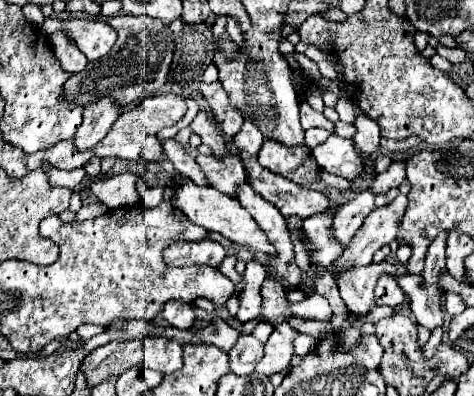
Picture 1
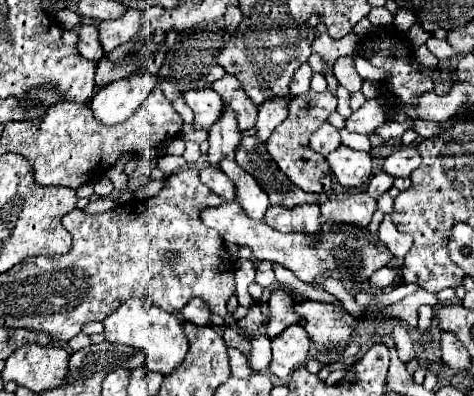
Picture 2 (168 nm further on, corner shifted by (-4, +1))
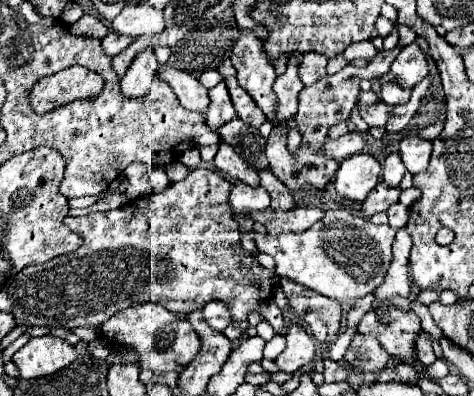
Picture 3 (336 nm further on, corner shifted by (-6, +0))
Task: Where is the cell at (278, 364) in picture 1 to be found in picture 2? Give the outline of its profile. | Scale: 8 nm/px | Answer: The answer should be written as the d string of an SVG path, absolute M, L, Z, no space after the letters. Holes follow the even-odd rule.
M290 325L278 337L272 339L272 363L270 373L286 379L296 367L304 365L310 351L310 337L302 325Z

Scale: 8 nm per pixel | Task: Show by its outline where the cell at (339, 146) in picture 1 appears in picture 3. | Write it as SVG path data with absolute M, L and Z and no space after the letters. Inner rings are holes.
M352 154L340 162L340 168L334 176L336 192L344 198L362 202L364 196L378 184L380 162L370 154Z

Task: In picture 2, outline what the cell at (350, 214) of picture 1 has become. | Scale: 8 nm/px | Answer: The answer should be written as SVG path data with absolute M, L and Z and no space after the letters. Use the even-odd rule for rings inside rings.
M380 171L380 173L376 173L376 175L372 177L372 181L368 183L366 193L368 193L370 197L380 197L382 193L390 191L392 185L394 185L394 177L392 177L392 175L386 175L384 171Z

